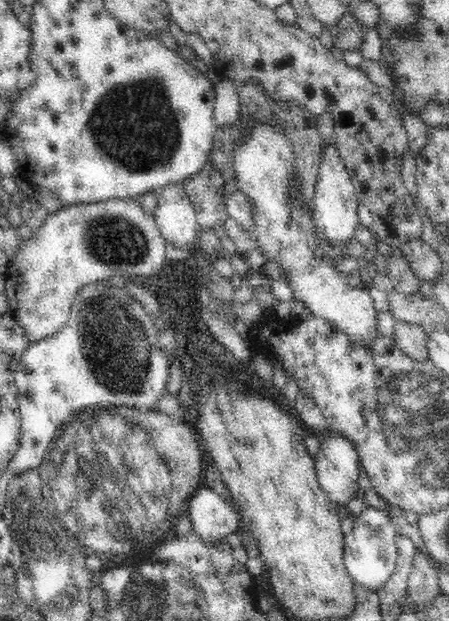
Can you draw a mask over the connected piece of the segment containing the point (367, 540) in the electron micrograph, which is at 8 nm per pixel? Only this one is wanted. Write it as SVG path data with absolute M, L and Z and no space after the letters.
M366 506L355 518L354 526L348 534L344 534L344 567L348 576L363 587L373 591L381 589L391 578L396 569L397 548L395 545L398 531L383 509Z

